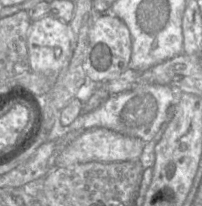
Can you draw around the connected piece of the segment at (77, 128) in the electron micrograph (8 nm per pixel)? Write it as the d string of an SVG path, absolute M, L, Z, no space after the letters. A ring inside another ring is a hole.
M146 84L132 91L111 95L100 107L88 113L81 113L73 123L64 127L64 135L55 140L55 157L80 133L96 127L139 138L145 143L151 141L172 117L179 93L181 90L169 86Z

